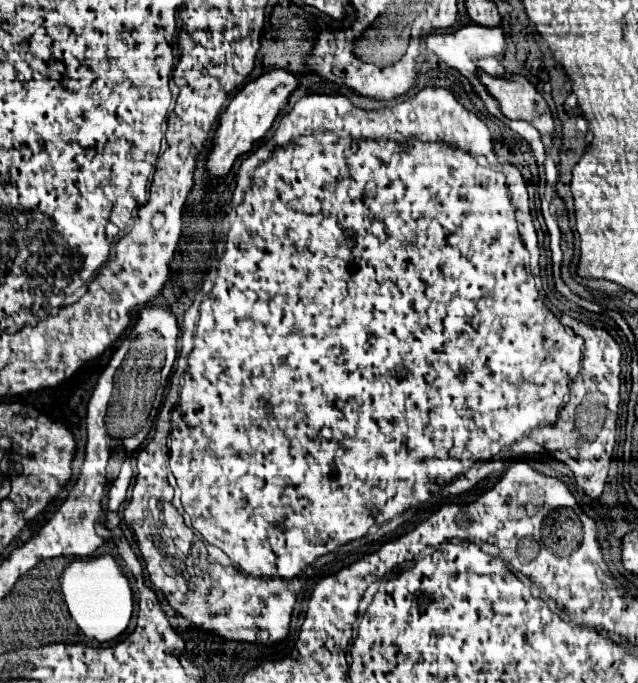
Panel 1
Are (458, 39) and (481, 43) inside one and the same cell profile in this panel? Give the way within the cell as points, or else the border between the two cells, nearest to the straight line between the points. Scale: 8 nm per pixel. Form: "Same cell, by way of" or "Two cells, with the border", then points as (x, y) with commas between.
Same cell, by way of (470, 43)

